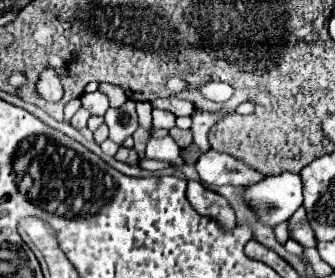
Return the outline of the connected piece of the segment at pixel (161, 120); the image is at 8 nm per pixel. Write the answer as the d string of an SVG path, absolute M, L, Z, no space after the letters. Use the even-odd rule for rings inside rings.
M153 110L153 126L155 128L167 128L171 130L175 126L175 114L167 112L167 110Z

